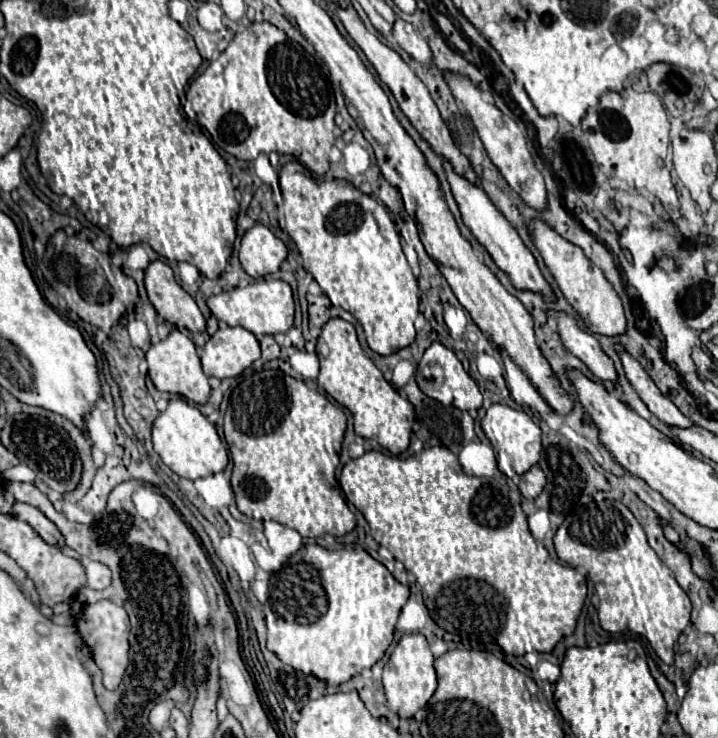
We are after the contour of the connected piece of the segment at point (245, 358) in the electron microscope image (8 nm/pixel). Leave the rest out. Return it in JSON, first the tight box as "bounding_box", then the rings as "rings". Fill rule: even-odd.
{"bounding_box":[202,327,260,379],"rings":[[[222,327],[202,347],[202,369],[210,377],[228,379],[240,375],[260,357],[256,337],[244,327]]]}

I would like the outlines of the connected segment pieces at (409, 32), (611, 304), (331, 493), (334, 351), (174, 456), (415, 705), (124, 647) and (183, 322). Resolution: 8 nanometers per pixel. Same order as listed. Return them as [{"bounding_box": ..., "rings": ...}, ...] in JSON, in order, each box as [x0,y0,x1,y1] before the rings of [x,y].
[{"bounding_box":[394,19,432,65],"rings":[[[396,19],[394,23],[394,39],[398,41],[398,45],[410,53],[410,57],[414,61],[418,61],[420,65],[432,65],[432,51],[428,47],[428,43],[412,29],[410,23]]]},{"bounding_box":[528,221,626,337],"rings":[[[534,221],[528,227],[534,235],[534,243],[536,243],[540,255],[544,257],[546,267],[550,269],[550,273],[554,275],[554,279],[556,279],[560,291],[564,293],[566,301],[582,317],[586,327],[592,333],[600,333],[606,337],[624,335],[626,333],[624,307],[622,307],[618,293],[610,285],[610,281],[604,277],[604,273],[584,257],[580,247],[568,243],[566,239],[560,239],[560,235],[556,235],[556,231],[552,231],[544,221]]]},{"bounding_box":[224,371,356,537],"rings":[[[282,371],[244,373],[230,393],[230,403],[224,415],[224,437],[234,463],[232,489],[236,493],[238,509],[246,515],[260,513],[262,519],[272,519],[296,529],[302,537],[322,537],[324,533],[342,537],[350,533],[356,527],[356,517],[338,487],[335,475],[344,431],[346,415],[342,407],[334,405],[318,391],[310,391],[304,381]]]},{"bounding_box":[316,317,416,455],"rings":[[[336,317],[330,319],[322,329],[324,331],[316,343],[316,353],[320,359],[318,385],[352,413],[356,435],[378,441],[392,455],[404,453],[410,445],[410,433],[416,415],[412,403],[402,399],[400,393],[382,377],[380,369],[364,355],[352,323]]]},{"bounding_box":[152,399,228,481],"rings":[[[172,399],[168,403],[168,409],[158,415],[158,419],[152,425],[152,443],[160,459],[178,477],[184,477],[190,481],[196,481],[200,477],[208,477],[214,473],[222,473],[228,465],[228,453],[216,433],[216,427],[194,405],[188,405],[184,399]]]},{"bounding_box":[382,633,436,719],"rings":[[[420,633],[404,635],[400,639],[400,643],[396,645],[394,653],[390,655],[388,665],[384,667],[382,683],[384,683],[384,691],[386,691],[386,699],[388,699],[388,709],[394,711],[398,717],[402,717],[402,719],[412,717],[434,695],[436,673],[434,673],[432,663],[434,663],[434,657],[430,653],[430,647],[428,647],[428,641],[424,639],[424,635],[420,635]]]},{"bounding_box":[78,601,130,689],"rings":[[[98,601],[90,607],[86,607],[82,611],[82,615],[78,617],[78,621],[88,623],[88,629],[94,637],[94,645],[92,645],[92,657],[96,661],[96,665],[102,669],[102,679],[104,679],[104,687],[106,689],[116,689],[120,685],[120,679],[126,671],[128,665],[128,635],[130,635],[130,619],[124,611],[124,607],[114,605],[112,601]]]},{"bounding_box":[144,261,206,333],"rings":[[[162,261],[150,263],[146,269],[144,283],[150,303],[164,321],[192,333],[202,333],[206,329],[206,321],[198,305],[178,285],[172,269],[166,263]]]}]

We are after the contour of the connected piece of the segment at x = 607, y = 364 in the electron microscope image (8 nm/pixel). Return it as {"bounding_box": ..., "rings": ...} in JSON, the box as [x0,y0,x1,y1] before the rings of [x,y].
{"bounding_box":[548,311,618,389],"rings":[[[550,311],[548,315],[558,317],[558,331],[564,347],[572,355],[576,355],[598,379],[608,381],[614,385],[614,389],[618,389],[618,373],[614,361],[602,351],[598,339],[586,331],[580,331],[572,315],[556,313],[556,311]]]}

